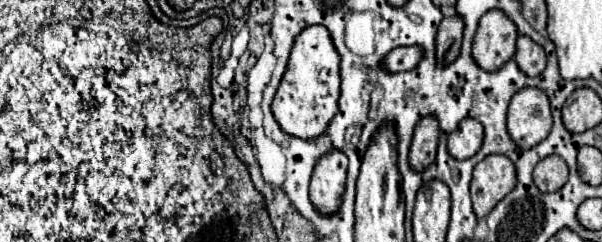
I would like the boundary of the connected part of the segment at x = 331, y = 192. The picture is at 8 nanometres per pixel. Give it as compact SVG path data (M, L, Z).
M331 150L321 156L315 164L309 196L315 208L321 212L335 212L339 208L339 200L343 196L347 180L347 156L341 150Z

